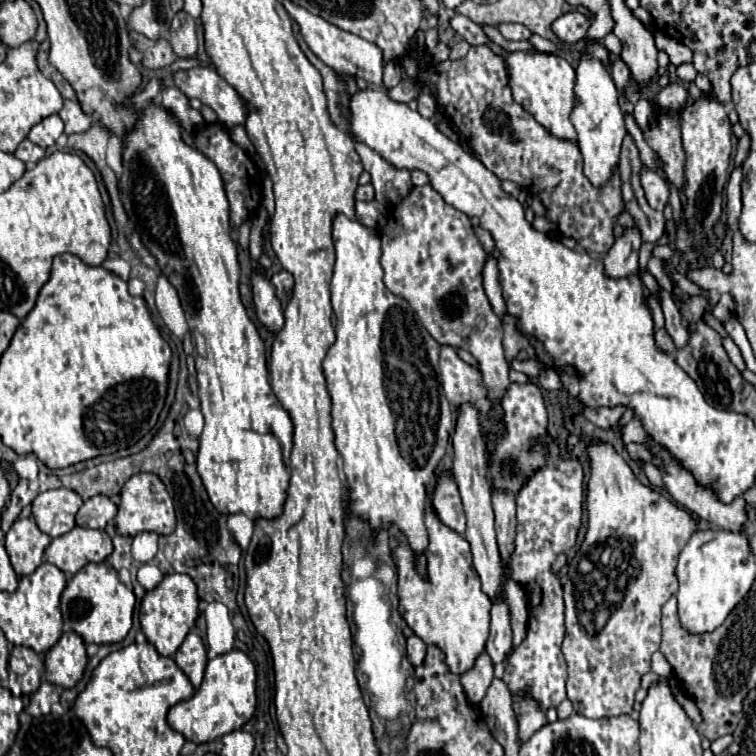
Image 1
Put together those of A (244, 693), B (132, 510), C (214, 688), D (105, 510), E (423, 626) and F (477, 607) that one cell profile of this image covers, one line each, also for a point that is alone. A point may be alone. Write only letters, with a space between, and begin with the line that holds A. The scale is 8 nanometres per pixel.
A C
B
D
E F

